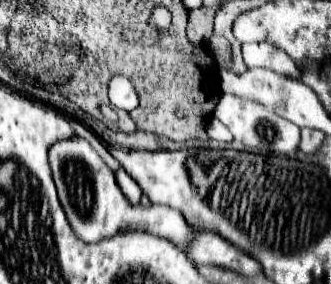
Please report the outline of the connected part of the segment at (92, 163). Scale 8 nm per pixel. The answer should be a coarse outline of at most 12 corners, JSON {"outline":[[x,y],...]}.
{"outline":[[86,139],[48,157],[74,233],[148,231],[186,249],[194,227],[166,205],[130,205]]}

